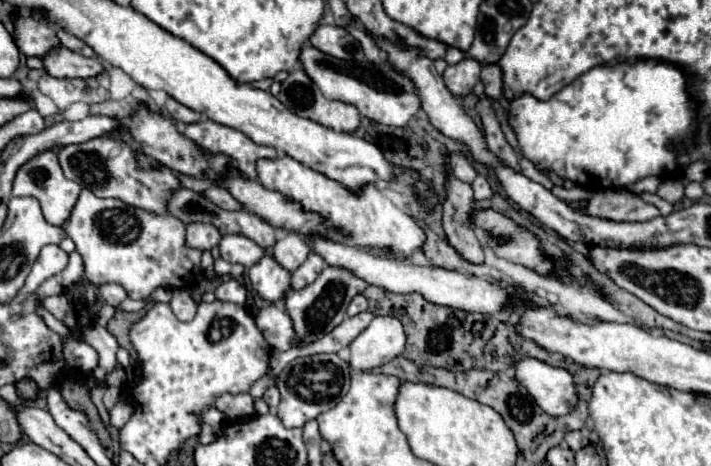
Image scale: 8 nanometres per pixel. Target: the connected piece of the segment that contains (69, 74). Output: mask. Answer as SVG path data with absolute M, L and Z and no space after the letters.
M67 48L49 52L43 58L43 62L47 74L55 78L93 78L95 74L99 74L99 70L105 70L105 66L99 60L85 58Z

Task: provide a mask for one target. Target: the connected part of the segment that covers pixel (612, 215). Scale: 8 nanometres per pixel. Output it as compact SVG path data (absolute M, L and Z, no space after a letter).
M597 190L587 208L587 214L615 222L647 222L659 216L659 208L643 202L629 190Z

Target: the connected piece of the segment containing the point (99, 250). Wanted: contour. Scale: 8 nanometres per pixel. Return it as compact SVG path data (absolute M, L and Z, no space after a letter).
M83 190L69 222L63 226L67 236L75 242L77 252L85 262L85 276L91 284L121 284L129 298L147 300L157 288L187 288L201 280L201 252L185 246L185 224L169 214L151 214L135 206L127 206L115 198L97 198L91 190Z

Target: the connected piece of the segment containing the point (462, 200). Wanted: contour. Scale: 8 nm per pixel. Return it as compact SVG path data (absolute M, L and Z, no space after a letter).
M447 166L446 174L447 198L443 202L443 228L449 244L455 252L461 254L463 260L471 264L483 264L485 256L481 241L486 241L484 232L469 226L473 190L470 184L461 182L451 174L451 166Z

